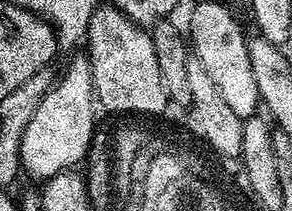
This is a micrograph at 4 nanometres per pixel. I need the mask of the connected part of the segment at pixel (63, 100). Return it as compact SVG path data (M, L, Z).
M81 57L67 64L64 78L61 77L48 92L48 96L40 100L36 116L32 116L32 120L28 120L28 128L24 128L19 148L21 169L39 180L63 174L65 170L74 170L77 162L78 165L85 163L86 154L90 151L90 141L96 129L96 95L90 59Z

